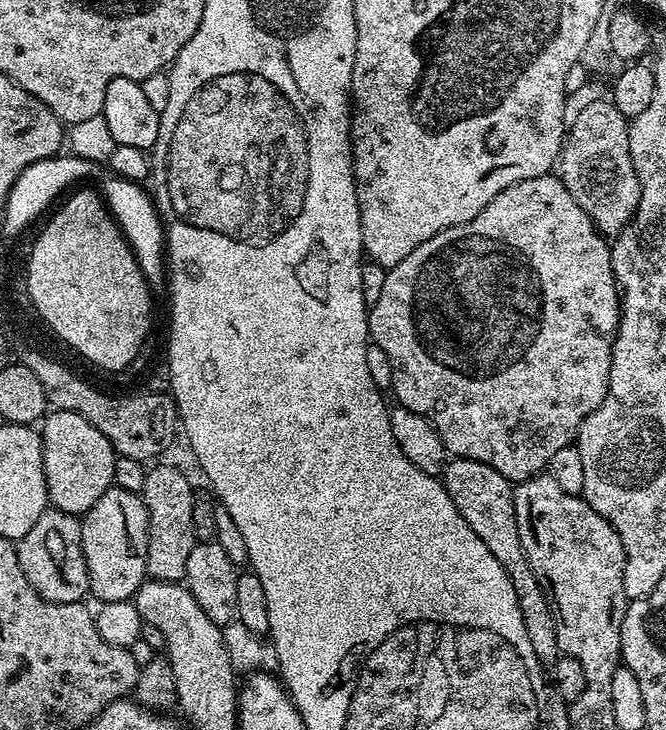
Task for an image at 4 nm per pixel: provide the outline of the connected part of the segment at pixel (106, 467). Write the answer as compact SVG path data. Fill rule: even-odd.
M52 410L42 421L42 439L44 441L44 473L46 474L46 490L51 507L60 508L66 514L80 518L85 512L106 494L106 490L114 484L114 466L118 459L117 452L106 436L92 426L81 414L70 410Z

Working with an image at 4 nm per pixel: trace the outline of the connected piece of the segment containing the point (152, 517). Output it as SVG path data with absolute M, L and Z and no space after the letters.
M172 464L149 467L144 478L144 505L148 511L148 576L153 580L183 581L186 558L198 543L194 534L194 502L192 484L180 468Z

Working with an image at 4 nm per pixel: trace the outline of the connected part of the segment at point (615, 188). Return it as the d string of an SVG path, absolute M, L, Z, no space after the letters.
M601 98L590 102L582 114L571 117L566 128L564 147L560 150L558 175L560 181L570 190L570 194L594 222L594 226L605 238L615 238L632 220L640 201L640 183L630 158L630 138L628 137L629 117L623 116L611 99Z

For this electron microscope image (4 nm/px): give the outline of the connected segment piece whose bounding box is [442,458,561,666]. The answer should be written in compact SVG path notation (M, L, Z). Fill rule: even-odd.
M452 458L445 463L442 483L450 494L454 506L458 506L462 518L466 518L470 530L474 530L474 534L478 534L478 538L482 538L482 542L486 542L490 554L494 554L494 558L498 558L502 570L506 570L506 578L510 578L511 584L514 585L514 594L518 594L518 606L522 610L522 623L526 625L526 635L530 637L530 646L534 646L534 654L540 659L541 665L551 666L556 657L561 655L558 646L556 613L552 611L548 594L544 592L543 586L538 582L538 578L526 558L526 550L522 550L522 542L518 538L518 518L514 514L513 481L502 478L502 474L498 474L498 470L494 470L494 466L490 466L486 462Z

